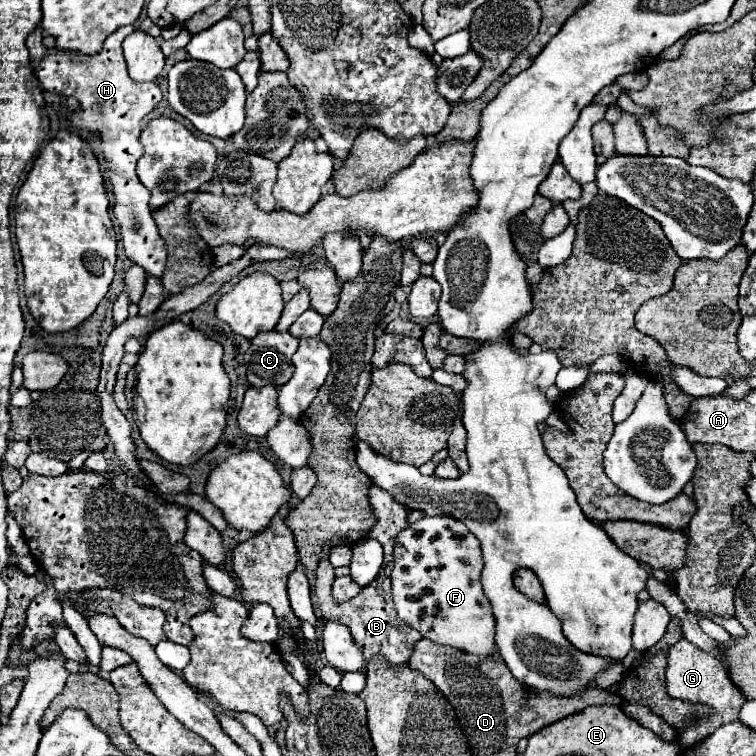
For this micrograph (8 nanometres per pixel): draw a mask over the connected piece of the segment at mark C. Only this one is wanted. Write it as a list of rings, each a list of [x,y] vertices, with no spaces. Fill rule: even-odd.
[[[259,332],[245,352],[249,384],[255,388],[263,388],[265,384],[283,386],[293,374],[291,356],[297,346],[299,340],[289,332]]]

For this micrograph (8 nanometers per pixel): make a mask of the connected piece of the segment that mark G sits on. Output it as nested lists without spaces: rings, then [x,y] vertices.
[[[681,638],[677,644],[673,644],[669,648],[667,662],[669,662],[667,664],[667,694],[671,698],[685,700],[691,704],[703,704],[709,708],[707,716],[695,718],[691,724],[681,726],[681,732],[679,732],[681,748],[691,748],[697,742],[701,742],[703,738],[707,738],[709,734],[713,734],[719,726],[739,720],[739,710],[747,698],[741,694],[741,690],[737,690],[737,686],[733,686],[729,674],[725,672],[725,668],[721,666],[721,662],[715,656],[699,650],[697,646],[693,646],[691,642],[685,642],[685,638]]]

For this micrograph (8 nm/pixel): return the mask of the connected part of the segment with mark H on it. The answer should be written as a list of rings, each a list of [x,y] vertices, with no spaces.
[[[121,26],[121,30],[117,30],[105,40],[101,54],[89,58],[81,54],[61,54],[61,50],[47,52],[41,58],[41,62],[35,62],[33,72],[45,90],[63,96],[73,96],[79,100],[81,108],[73,112],[73,126],[101,134],[105,166],[115,192],[113,214],[121,226],[125,254],[135,264],[145,268],[147,274],[153,274],[161,280],[167,260],[167,248],[151,216],[149,190],[145,190],[145,186],[139,182],[135,164],[143,156],[143,146],[139,142],[141,120],[161,102],[163,94],[157,82],[135,82],[127,74],[121,44],[133,30],[133,26]]]

